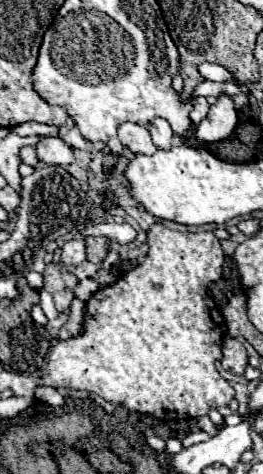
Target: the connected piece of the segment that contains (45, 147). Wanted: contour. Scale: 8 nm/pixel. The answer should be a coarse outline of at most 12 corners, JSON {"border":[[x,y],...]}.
{"border":[[56,138],[36,144],[38,160],[56,166],[74,162],[72,148]]}

